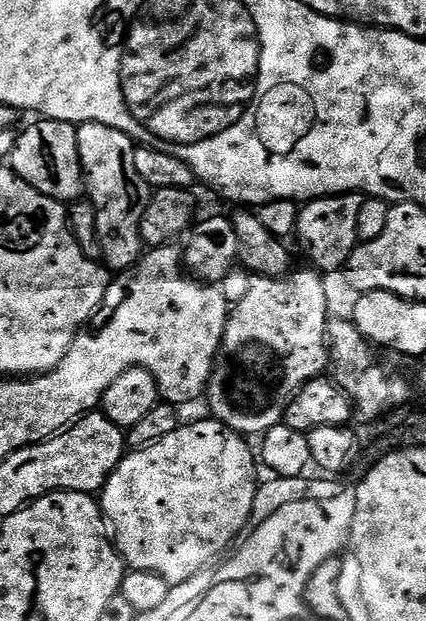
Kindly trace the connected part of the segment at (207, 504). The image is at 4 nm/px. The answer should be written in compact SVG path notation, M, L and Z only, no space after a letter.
M207 419L207 421L194 421L191 425L179 424L178 429L172 431L172 435L164 435L164 439L160 439L143 449L127 452L123 456L122 462L116 466L114 473L106 480L105 487L100 491L100 504L109 528L112 530L112 540L118 554L130 569L152 571L163 577L169 585L179 585L218 561L243 536L244 530L251 524L250 516L254 510L254 500L260 488L259 482L254 482L256 453L255 450L254 453L250 450L250 445L246 441L249 440L243 434L234 432L227 425L222 425L216 420Z

